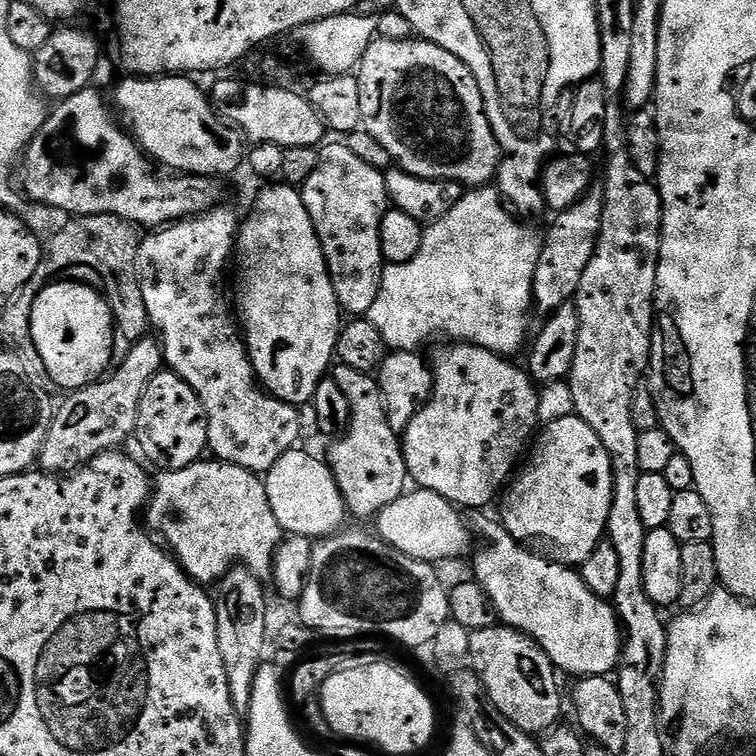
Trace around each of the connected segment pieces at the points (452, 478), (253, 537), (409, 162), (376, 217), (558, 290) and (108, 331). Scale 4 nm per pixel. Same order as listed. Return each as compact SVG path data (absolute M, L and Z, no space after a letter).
M448 342L445 345L445 348L438 349L430 356L432 396L425 402L424 408L418 410L402 434L404 461L411 483L417 489L438 494L461 510L484 510L496 495L497 499L505 491L537 431L540 424L541 393L536 381L521 365L519 368L518 365L511 364L513 361L500 353L473 344Z
M204 458L182 470L164 470L159 475L155 477L150 497L151 531L163 541L167 551L175 556L191 580L201 586L215 585L237 566L247 566L261 578L271 573L282 539L282 529L278 518L274 518L274 510L270 510L270 498L264 489L263 479L257 473L247 472L237 464L226 464L223 460Z
M376 38L366 50L365 56L361 58L358 67L358 79L360 81L360 93L362 94L362 118L360 122L363 131L374 134L374 138L378 138L378 142L382 142L382 146L386 146L386 150L390 150L393 161L395 161L400 169L403 172L409 172L411 176L426 178L427 180L458 182L459 184L463 184L465 189L468 190L491 185L497 179L500 171L502 153L496 141L494 130L488 121L488 115L484 112L484 99L478 90L478 82L474 78L474 74L470 74L470 70L458 57L450 54L450 50L446 50L437 44L432 44L423 38L411 39L382 40L382 38Z
M328 142L320 148L318 170L314 170L314 174L310 174L310 178L306 178L306 182L299 189L306 210L310 214L310 222L314 222L314 230L318 234L318 242L324 251L326 266L338 302L341 309L352 318L367 317L370 306L374 306L374 298L378 298L378 290L382 286L382 274L386 261L382 254L380 227L384 213L390 207L384 178L385 173L381 169L362 162L362 158L358 158L349 150L347 143Z
M593 186L581 200L574 202L574 206L565 212L555 213L556 221L549 226L548 233L543 233L538 266L534 270L532 303L537 313L547 314L558 310L563 304L575 301L582 274L586 274L586 266L590 266L590 258L594 258L594 250L598 246L603 209L604 189Z
M60 278L40 291L32 307L32 337L36 353L40 355L40 364L58 387L68 388L64 390L85 388L87 384L96 383L109 371L113 363L112 343L118 335L114 311L108 300L101 293L99 296L96 290L91 284L78 284L74 280Z

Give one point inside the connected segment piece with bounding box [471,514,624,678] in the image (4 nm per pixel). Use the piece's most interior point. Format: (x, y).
(580, 631)

